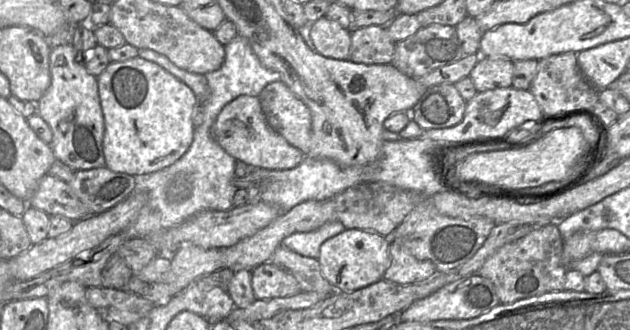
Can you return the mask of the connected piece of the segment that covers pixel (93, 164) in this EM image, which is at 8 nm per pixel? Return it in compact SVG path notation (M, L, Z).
M72 44L53 46L50 53L51 85L37 102L37 113L49 125L53 133L50 144L54 156L74 171L91 170L105 167L103 137L105 132L104 117L98 92L97 77L86 69L85 62L78 60L78 54Z

